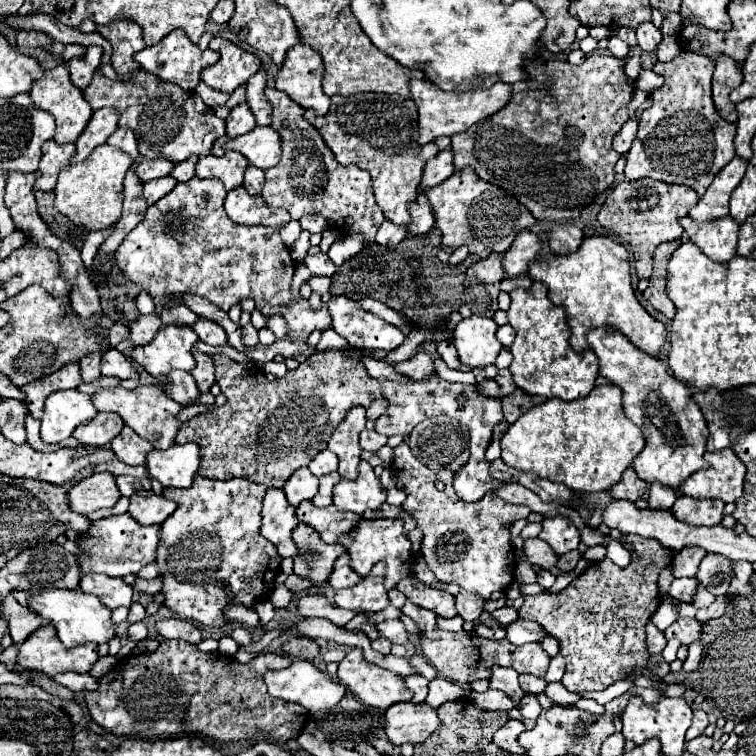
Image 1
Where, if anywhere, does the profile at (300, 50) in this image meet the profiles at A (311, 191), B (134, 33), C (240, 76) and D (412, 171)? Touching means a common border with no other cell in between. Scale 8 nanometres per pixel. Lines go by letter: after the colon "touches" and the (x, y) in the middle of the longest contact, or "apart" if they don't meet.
A: touches (290, 97)
B: apart
C: apart
D: touches (316, 113)

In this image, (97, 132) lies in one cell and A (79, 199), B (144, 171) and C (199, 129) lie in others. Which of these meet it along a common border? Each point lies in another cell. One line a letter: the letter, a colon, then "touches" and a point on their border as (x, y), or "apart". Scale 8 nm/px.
A: touches (88, 155)
B: apart
C: touches (114, 108)

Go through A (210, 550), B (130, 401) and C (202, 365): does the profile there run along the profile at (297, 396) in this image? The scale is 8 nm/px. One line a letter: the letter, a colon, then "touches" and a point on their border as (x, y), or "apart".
A: touches (233, 478)
B: touches (177, 432)
C: touches (214, 369)

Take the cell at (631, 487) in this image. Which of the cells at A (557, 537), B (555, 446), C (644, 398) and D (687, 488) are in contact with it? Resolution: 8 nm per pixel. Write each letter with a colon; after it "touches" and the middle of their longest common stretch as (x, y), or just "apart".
A: apart
B: touches (620, 477)
C: touches (639, 476)
D: apart

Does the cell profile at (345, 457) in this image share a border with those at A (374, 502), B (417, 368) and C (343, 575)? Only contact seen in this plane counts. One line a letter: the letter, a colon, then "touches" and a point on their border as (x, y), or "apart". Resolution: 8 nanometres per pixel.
A: touches (357, 474)
B: apart
C: apart

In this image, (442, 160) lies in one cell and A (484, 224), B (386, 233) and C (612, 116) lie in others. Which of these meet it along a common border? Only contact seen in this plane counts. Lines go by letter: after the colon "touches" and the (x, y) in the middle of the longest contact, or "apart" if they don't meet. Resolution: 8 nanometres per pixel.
A: touches (441, 182)
B: apart
C: touches (453, 158)

